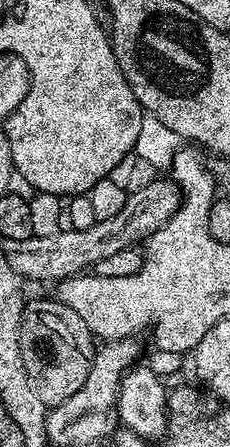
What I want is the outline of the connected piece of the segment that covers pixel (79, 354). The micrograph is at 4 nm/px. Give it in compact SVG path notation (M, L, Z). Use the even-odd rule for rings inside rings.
M31 297L25 303L20 324L20 350L33 391L48 408L53 408L62 405L68 396L80 392L84 380L88 380L96 353L96 339L76 312L50 298Z

